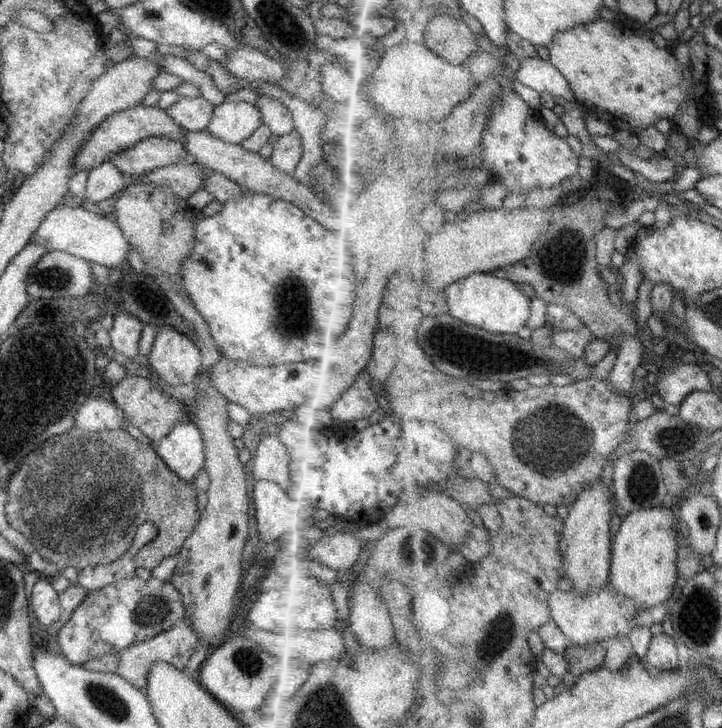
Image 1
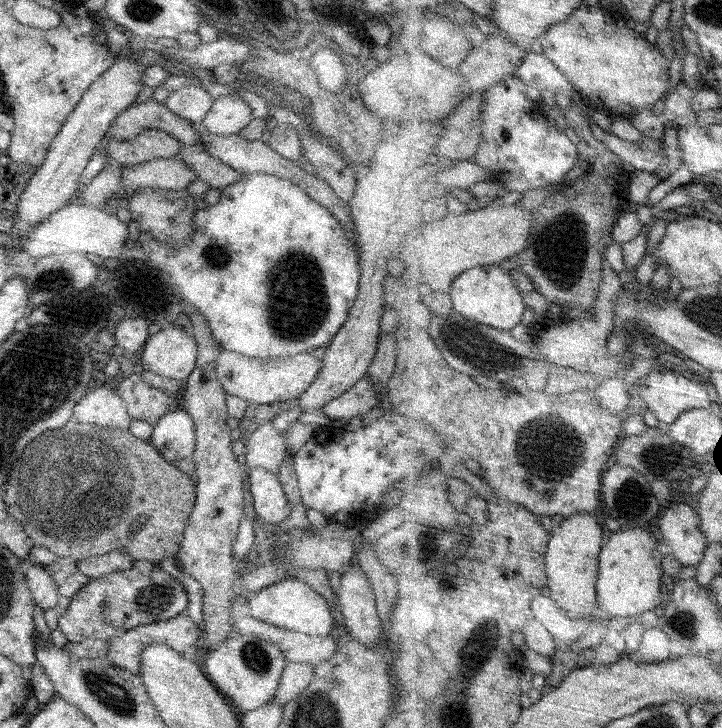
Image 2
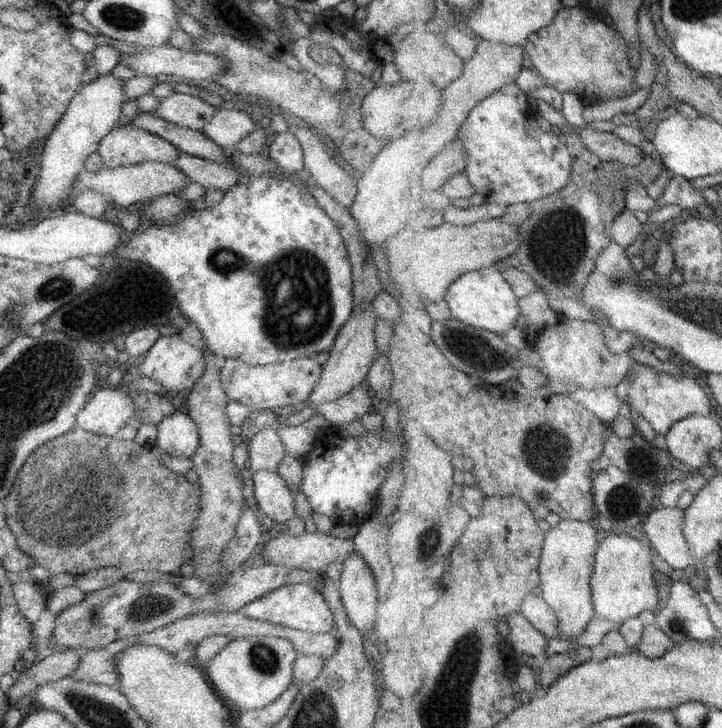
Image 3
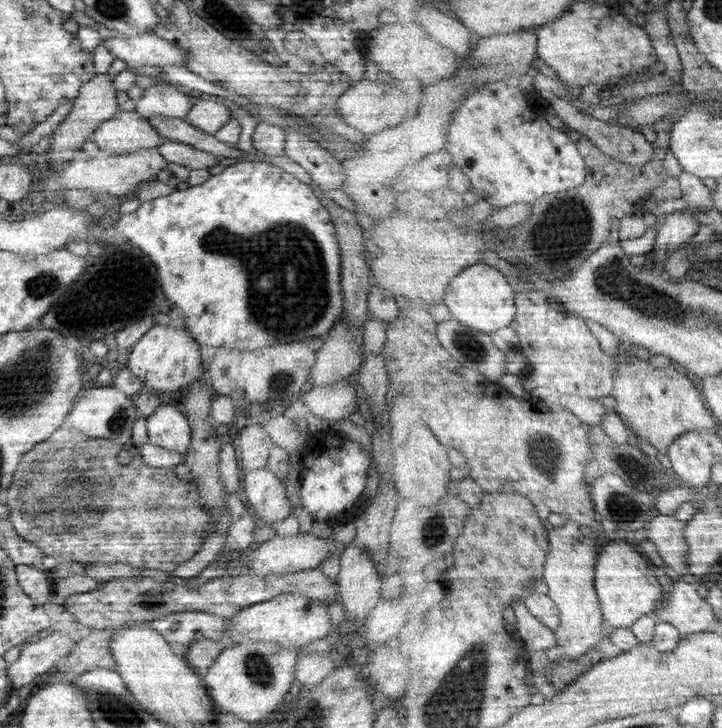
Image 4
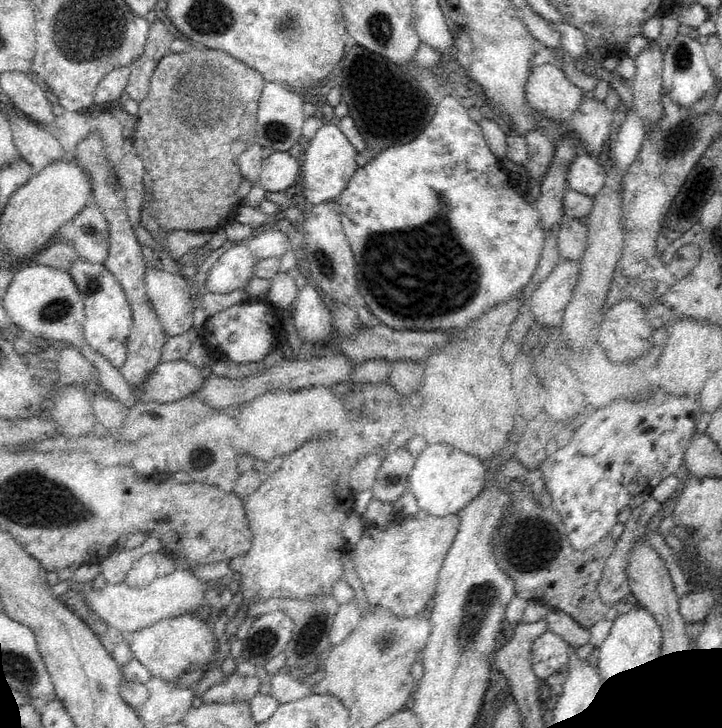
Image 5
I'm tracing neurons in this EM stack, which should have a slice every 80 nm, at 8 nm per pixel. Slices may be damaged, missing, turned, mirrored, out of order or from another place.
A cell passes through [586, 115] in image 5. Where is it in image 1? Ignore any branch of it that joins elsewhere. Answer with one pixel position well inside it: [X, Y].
[193, 115]

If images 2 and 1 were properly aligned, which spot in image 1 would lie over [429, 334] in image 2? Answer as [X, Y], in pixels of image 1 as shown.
[421, 343]

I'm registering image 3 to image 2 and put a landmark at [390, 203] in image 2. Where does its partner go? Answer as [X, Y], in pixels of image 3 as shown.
[391, 213]

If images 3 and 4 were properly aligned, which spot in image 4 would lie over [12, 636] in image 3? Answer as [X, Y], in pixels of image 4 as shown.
[19, 617]

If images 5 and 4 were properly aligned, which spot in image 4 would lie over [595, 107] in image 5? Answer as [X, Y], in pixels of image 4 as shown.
[133, 97]

